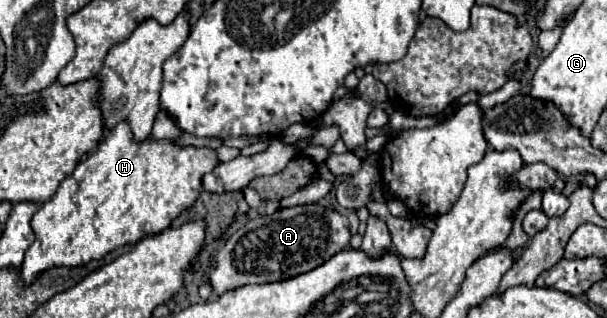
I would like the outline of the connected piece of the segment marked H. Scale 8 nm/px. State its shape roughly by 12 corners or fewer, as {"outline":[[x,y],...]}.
{"outline":[[117,124],[31,218],[23,286],[163,232],[213,150]]}

